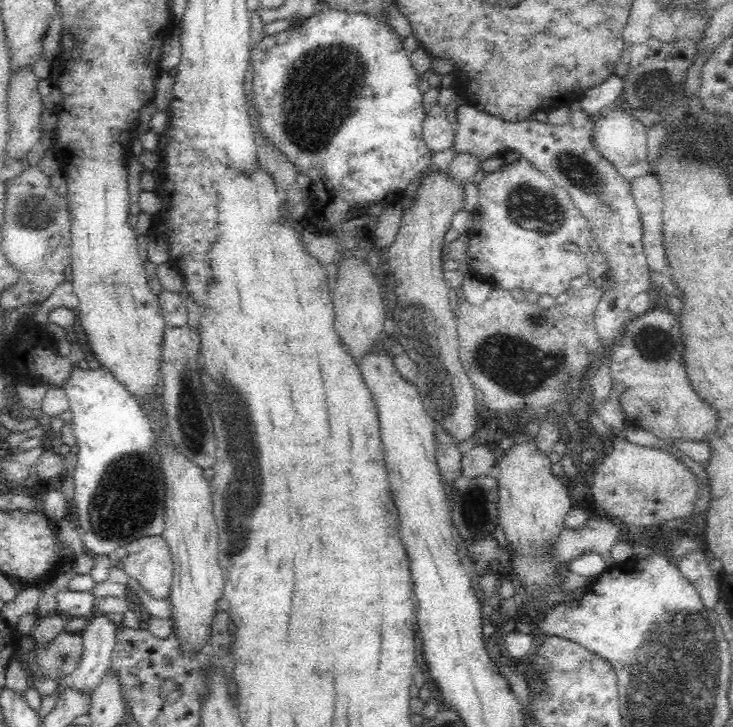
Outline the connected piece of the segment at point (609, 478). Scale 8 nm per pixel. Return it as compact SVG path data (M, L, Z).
M618 435L612 440L612 446L605 452L599 451L594 459L598 463L594 485L591 488L593 502L596 503L595 515L609 516L618 522L644 528L658 526L666 520L687 518L692 515L698 483L692 470L668 451L634 445L627 441L623 435Z

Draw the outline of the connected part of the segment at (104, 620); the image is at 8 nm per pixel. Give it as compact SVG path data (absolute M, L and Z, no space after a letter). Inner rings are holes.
M106 613L93 614L81 632L83 653L78 666L69 675L60 677L61 688L70 687L93 694L102 682L111 661L111 652L116 642L118 625L112 623Z

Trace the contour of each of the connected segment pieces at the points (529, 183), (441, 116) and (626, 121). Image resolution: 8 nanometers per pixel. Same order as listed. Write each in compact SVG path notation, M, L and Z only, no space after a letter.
M521 158L519 161L512 162L512 164L505 164L493 173L485 174L480 183L478 184L478 198L479 202L477 207L474 209L473 213L473 226L472 231L468 234L469 244L468 244L468 263L471 269L475 270L475 273L482 280L493 285L494 288L502 289L512 292L514 289L520 288L526 293L536 292L539 295L548 295L550 297L556 298L562 292L571 288L570 282L582 274L588 274L590 281L593 281L602 274L608 271L608 265L606 265L606 255L600 251L598 243L594 241L594 235L588 227L588 221L586 217L582 215L582 211L574 204L571 196L554 181L542 174L538 169L532 166L531 162L528 162L525 158Z
M438 103L426 111L423 120L423 139L433 153L445 151L453 145L455 130L446 119L446 115L444 106Z
M611 107L603 110L593 130L594 148L608 161L626 180L638 178L651 172L648 166L646 147L647 132L645 126L632 116L630 110Z

